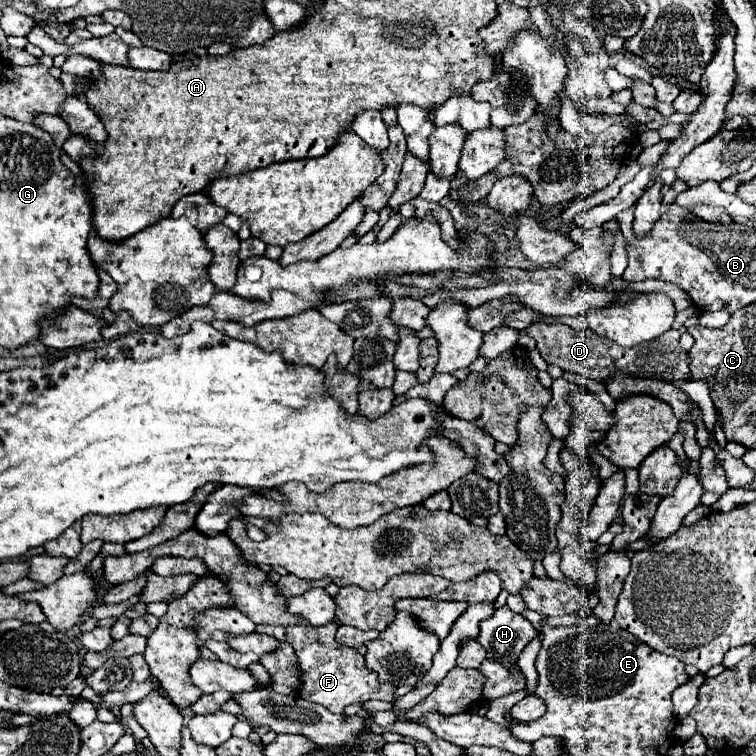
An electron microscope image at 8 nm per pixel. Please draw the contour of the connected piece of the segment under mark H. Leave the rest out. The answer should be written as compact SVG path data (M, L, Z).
M507 606L497 608L497 612L481 622L481 632L477 642L487 650L487 658L503 662L511 674L517 674L515 662L521 650L539 632L521 614L509 610Z

